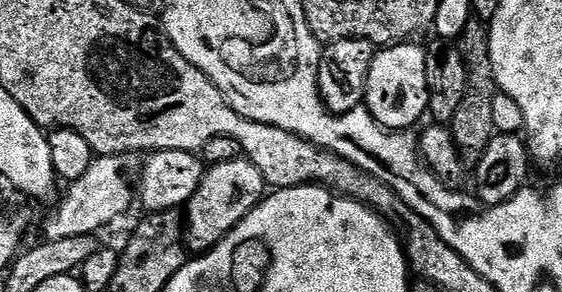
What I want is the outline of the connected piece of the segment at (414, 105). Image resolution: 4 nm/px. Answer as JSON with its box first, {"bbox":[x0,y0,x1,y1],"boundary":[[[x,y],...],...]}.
{"bbox":[364,42,428,130],"boundary":[[[418,42],[391,44],[375,51],[374,61],[368,70],[368,86],[364,106],[387,130],[410,130],[421,116],[428,112],[428,74],[426,73],[426,48]]]}

